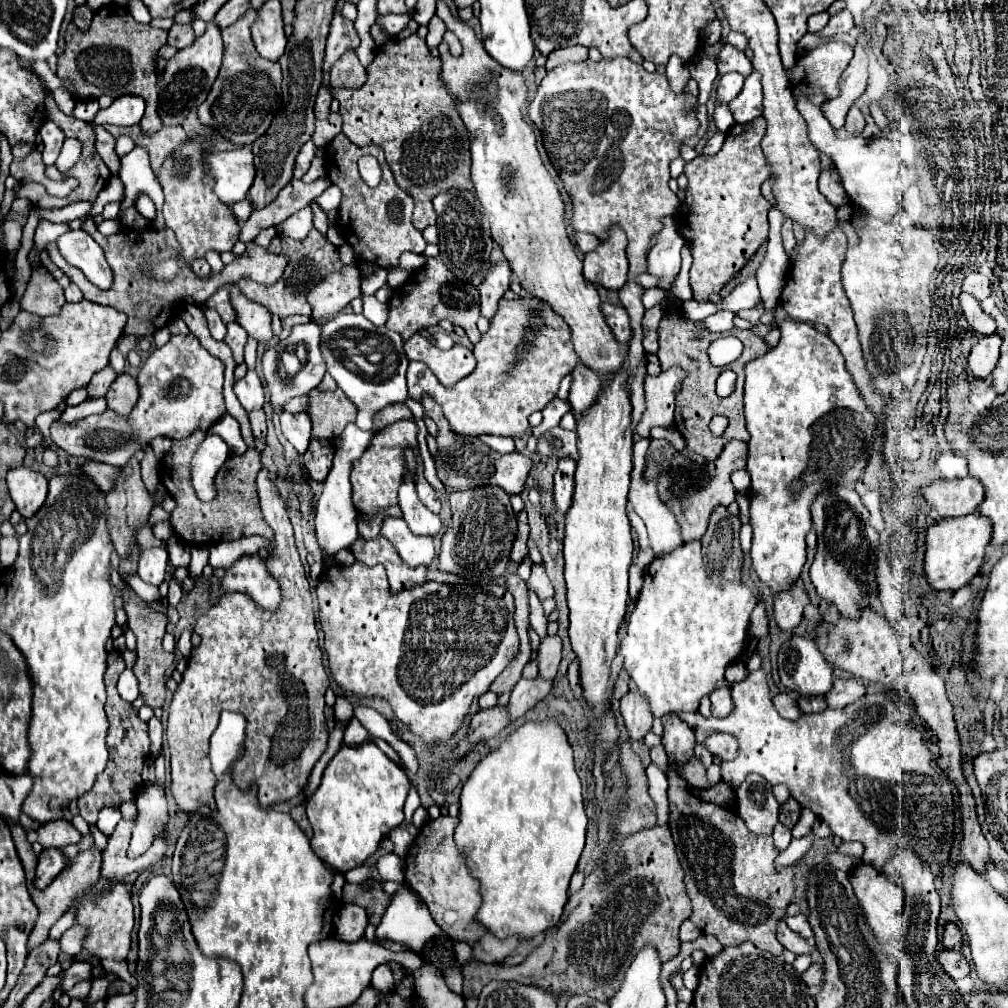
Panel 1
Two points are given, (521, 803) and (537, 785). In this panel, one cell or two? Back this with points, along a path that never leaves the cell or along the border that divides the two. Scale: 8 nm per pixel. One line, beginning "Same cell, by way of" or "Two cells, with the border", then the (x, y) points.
Same cell, by way of (531, 796)

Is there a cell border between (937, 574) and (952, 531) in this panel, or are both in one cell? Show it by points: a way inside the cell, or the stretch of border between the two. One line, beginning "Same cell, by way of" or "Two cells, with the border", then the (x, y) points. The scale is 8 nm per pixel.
Same cell, by way of (945, 552)

